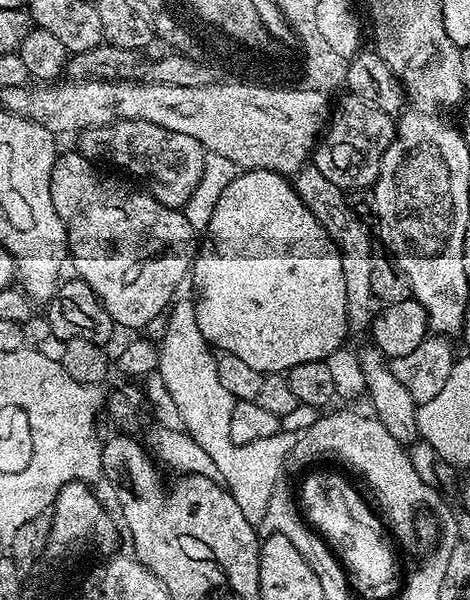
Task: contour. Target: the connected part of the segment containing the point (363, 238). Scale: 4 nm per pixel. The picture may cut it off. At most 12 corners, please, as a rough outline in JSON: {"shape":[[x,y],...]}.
{"shape":[[315,166],[295,173],[296,193],[340,249],[353,333],[378,311],[370,290],[372,236],[345,189]]}

